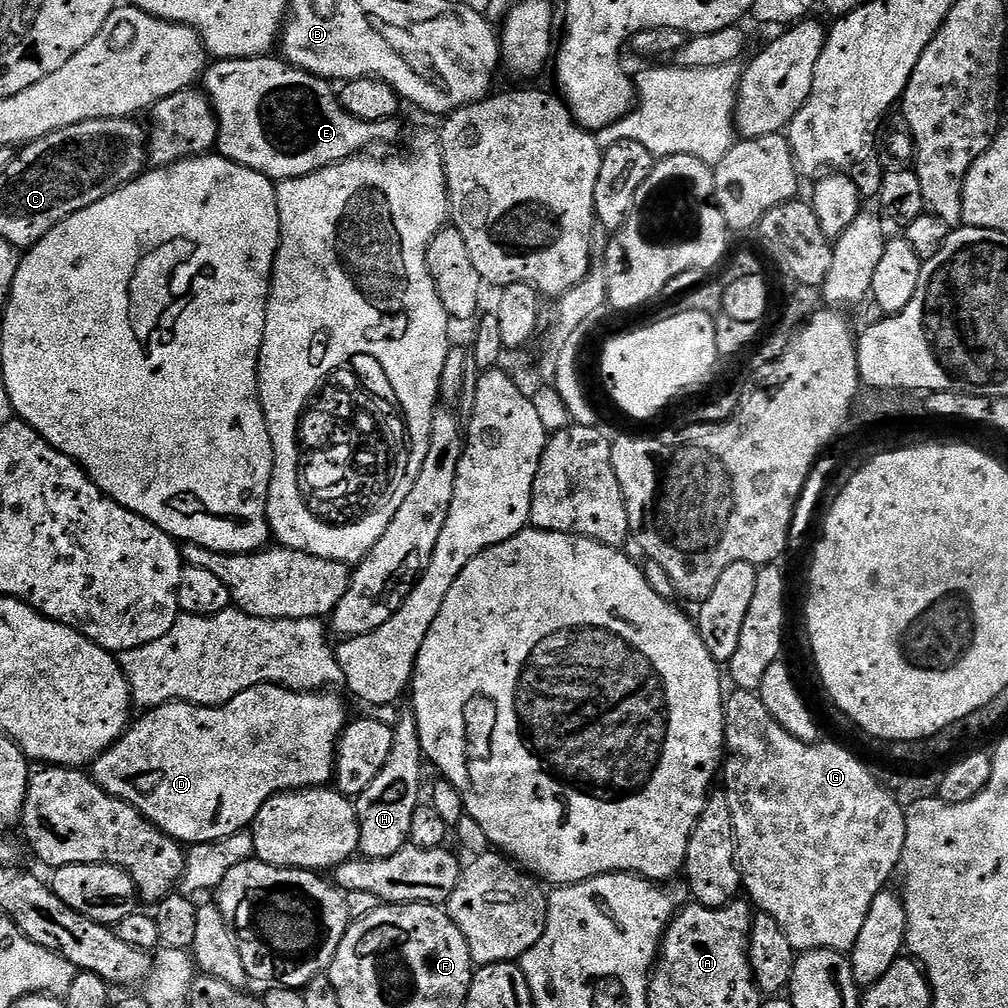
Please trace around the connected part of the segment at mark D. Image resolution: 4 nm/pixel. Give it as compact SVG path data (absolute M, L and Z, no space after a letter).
M259 684L250 690L242 690L242 694L238 694L233 700L227 700L219 708L201 708L179 702L149 708L141 715L144 717L140 721L137 719L120 737L119 742L96 759L96 763L91 765L90 775L98 786L102 786L102 790L130 802L130 806L138 809L155 828L160 828L166 835L174 837L185 846L228 839L245 831L258 814L258 810L262 810L262 806L271 796L279 796L282 792L298 792L301 788L323 788L333 779L336 770L336 745L339 744L340 735L344 733L350 720L343 702L335 696L336 694L332 690L296 692L292 688L281 688L279 684Z

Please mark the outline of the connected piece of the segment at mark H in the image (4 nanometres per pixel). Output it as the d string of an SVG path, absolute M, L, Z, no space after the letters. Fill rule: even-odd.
M405 710L394 720L392 733L394 746L390 750L386 766L382 766L378 778L374 778L374 782L370 782L364 793L354 800L356 817L360 823L358 852L361 857L370 860L390 858L406 847L409 843L410 821L414 818L414 810L422 803L420 783L424 780L426 757L420 745L415 712Z

